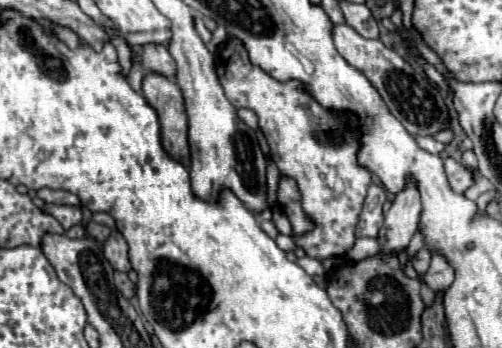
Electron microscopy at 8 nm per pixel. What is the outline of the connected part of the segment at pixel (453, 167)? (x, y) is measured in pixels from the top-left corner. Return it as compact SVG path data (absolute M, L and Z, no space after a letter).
M446 158L444 160L444 170L446 170L446 176L448 176L450 188L456 194L462 194L462 192L466 192L472 186L472 174L464 166L460 166L456 160Z

